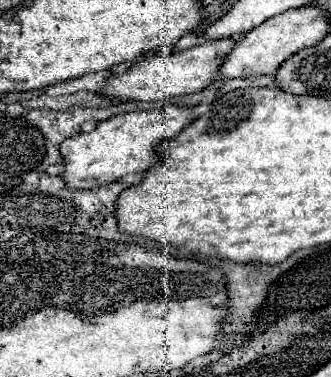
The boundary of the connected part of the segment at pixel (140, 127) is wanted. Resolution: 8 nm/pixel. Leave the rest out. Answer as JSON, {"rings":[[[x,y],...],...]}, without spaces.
{"rings":[[[167,104],[159,110],[149,112],[127,112],[111,116],[99,122],[93,132],[77,134],[77,138],[67,138],[65,142],[61,142],[59,152],[65,164],[61,178],[71,190],[89,190],[103,184],[111,184],[125,174],[143,172],[157,162],[157,144],[175,138],[191,120],[191,110],[175,104]]]}

